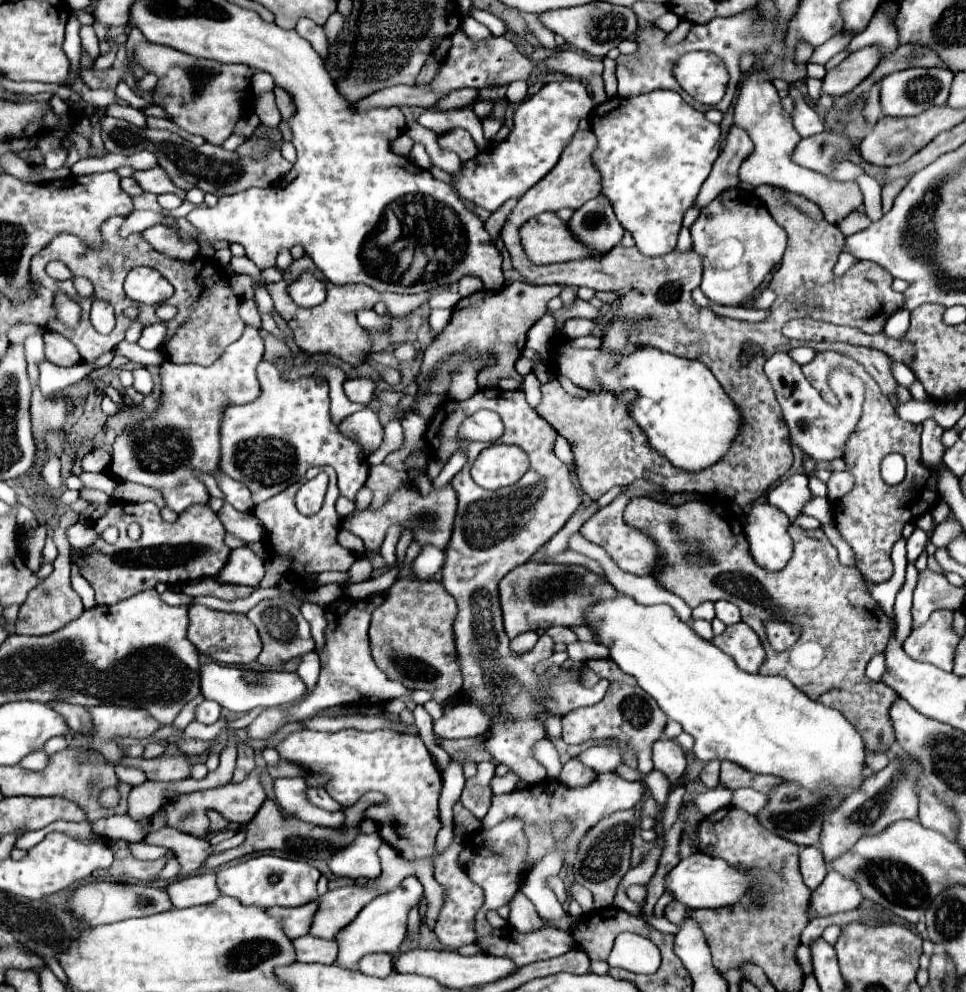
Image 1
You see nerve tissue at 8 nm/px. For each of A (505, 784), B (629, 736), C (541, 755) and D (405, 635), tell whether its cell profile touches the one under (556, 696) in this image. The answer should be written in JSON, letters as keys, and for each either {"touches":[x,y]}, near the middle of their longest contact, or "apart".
{"A":{"touches":[516,774]},"B":{"touches":[594,704]},"C":{"touches":[536,759]},"D":{"touches":[454,634]}}

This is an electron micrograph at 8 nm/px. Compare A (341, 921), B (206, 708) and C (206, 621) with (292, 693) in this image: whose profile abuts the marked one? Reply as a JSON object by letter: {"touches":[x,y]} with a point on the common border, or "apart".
{"A":"apart","B":{"touches":[215,701]},"C":{"touches":[223,664]}}

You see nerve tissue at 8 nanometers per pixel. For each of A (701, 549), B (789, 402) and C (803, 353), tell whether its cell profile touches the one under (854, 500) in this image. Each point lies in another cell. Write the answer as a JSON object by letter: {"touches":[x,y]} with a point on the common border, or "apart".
{"A":{"touches":[859,570]},"B":{"touches":[812,384]},"C":{"touches":[810,360]}}

